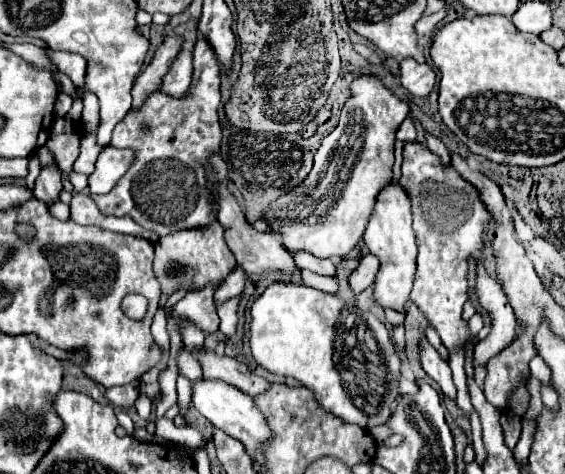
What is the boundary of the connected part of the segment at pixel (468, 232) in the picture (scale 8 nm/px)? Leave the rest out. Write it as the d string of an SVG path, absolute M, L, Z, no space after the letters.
M405 142L401 184L413 202L413 230L419 246L411 302L423 312L451 352L449 366L457 389L456 402L470 416L474 408L463 370L469 326L463 320L463 304L469 300L469 258L483 250L483 234L493 218L483 208L477 188L463 180L453 166L443 166L441 158L419 142Z

